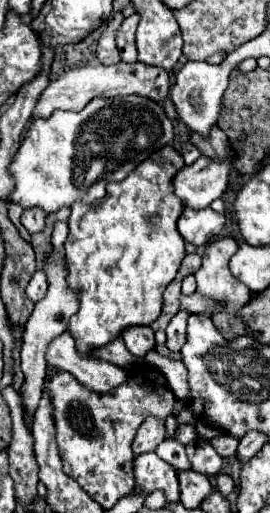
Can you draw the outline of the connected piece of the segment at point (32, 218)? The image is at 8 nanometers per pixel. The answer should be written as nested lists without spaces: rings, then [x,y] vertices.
[[[36,208],[24,210],[22,224],[28,230],[28,234],[36,234],[36,232],[44,230],[44,218],[46,218],[46,214],[42,210],[36,210]]]

